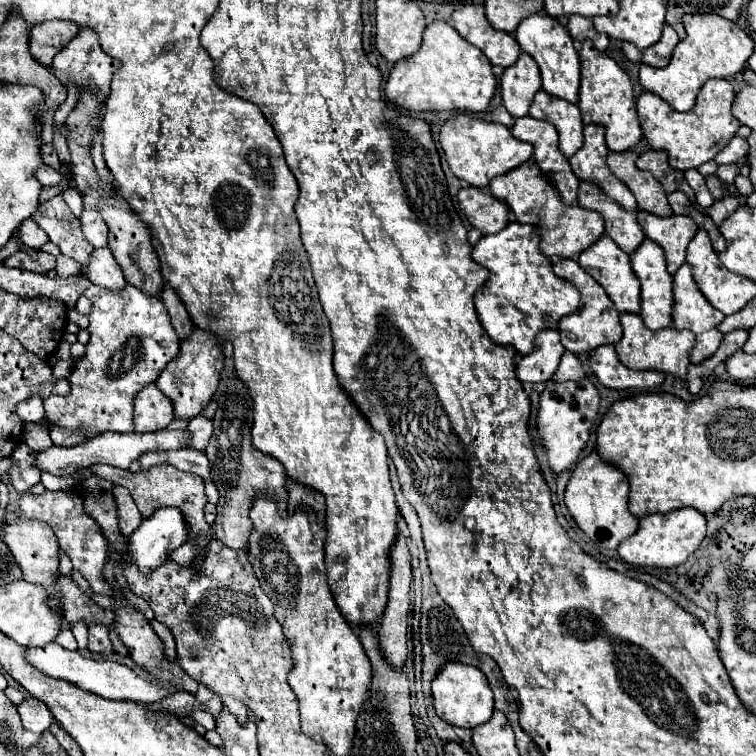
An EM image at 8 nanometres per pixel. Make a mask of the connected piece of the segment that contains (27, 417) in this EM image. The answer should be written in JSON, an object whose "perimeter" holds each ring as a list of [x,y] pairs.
{"perimeter":[[[33,395],[25,401],[21,401],[17,405],[17,415],[25,421],[25,423],[39,423],[45,417],[45,409],[43,409],[43,399],[39,395]]]}

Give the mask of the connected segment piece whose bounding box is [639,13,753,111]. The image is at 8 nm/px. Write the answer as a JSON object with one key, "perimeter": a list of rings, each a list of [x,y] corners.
{"perimeter":[[[715,13],[685,15],[683,25],[685,25],[687,37],[679,41],[679,45],[675,47],[671,63],[663,69],[641,65],[641,71],[639,71],[639,83],[645,87],[645,91],[655,93],[663,101],[667,101],[675,111],[691,109],[695,105],[697,91],[707,79],[711,77],[729,79],[741,73],[747,65],[747,59],[753,55],[753,41],[743,29],[737,27],[737,23],[729,19],[723,19]]]}

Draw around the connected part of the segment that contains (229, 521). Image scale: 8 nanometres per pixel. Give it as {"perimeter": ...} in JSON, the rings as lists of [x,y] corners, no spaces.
{"perimeter":[[[229,379],[227,395],[219,399],[219,409],[215,415],[215,435],[211,437],[205,455],[211,463],[211,479],[219,491],[217,503],[217,519],[213,523],[215,539],[225,547],[243,551],[249,547],[251,535],[251,503],[263,495],[265,499],[275,499],[279,503],[279,511],[287,507],[287,491],[285,491],[285,473],[283,465],[279,465],[273,457],[257,451],[251,445],[251,427],[253,427],[253,399],[247,395],[247,387],[241,379]]]}

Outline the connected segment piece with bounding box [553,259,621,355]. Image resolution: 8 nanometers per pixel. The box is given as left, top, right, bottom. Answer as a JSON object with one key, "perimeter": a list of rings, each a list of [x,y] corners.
{"perimeter":[[[559,259],[553,265],[553,273],[561,279],[567,279],[569,283],[573,283],[579,293],[581,293],[581,303],[579,309],[567,317],[563,317],[557,325],[559,335],[561,335],[561,343],[567,351],[579,355],[579,353],[591,353],[593,349],[601,347],[601,345],[615,345],[621,339],[621,327],[619,327],[619,311],[615,309],[615,305],[611,303],[611,299],[607,297],[605,289],[591,277],[587,275],[579,263],[575,259]]]}

